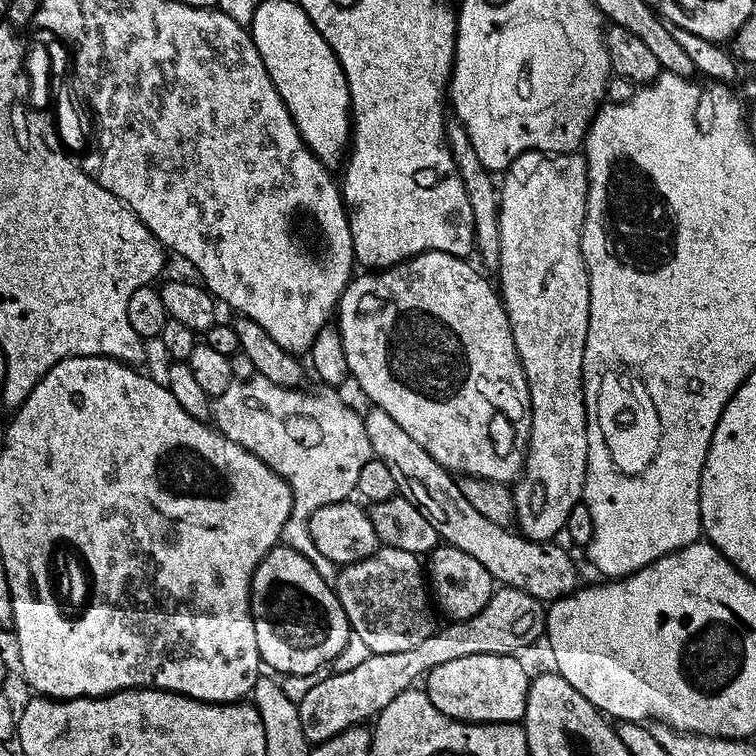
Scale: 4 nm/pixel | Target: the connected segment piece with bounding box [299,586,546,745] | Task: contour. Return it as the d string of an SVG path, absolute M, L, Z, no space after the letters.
M497 587L492 593L490 602L474 614L474 618L453 620L445 623L439 630L430 634L413 646L411 650L398 650L398 654L371 653L366 662L345 673L333 671L318 686L308 691L306 698L299 704L302 731L313 745L340 735L348 727L363 725L380 715L380 711L398 694L417 683L416 679L424 678L444 662L467 655L513 655L520 654L536 639L546 632L546 608L541 601L535 600L517 588Z

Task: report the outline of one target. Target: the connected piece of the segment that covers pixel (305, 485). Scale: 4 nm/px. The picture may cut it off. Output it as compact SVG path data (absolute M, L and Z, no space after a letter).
M258 375L252 376L249 380L233 379L232 384L226 387L226 392L215 397L211 405L211 419L223 436L257 456L262 462L266 462L270 470L277 472L292 487L292 513L283 527L281 541L287 547L298 550L298 554L302 554L312 563L322 580L327 585L335 587L339 565L332 564L330 558L323 556L318 546L314 546L310 538L308 520L314 514L314 510L349 499L357 491L362 466L374 457L363 415L359 411L356 413L336 393L339 391L328 386L319 390L321 392L304 392L305 390L300 388L283 388Z

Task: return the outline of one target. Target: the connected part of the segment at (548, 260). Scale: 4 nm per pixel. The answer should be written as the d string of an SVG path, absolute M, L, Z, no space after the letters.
M524 152L503 173L505 184L499 189L500 193L500 284L498 292L503 299L505 312L509 318L510 330L516 339L517 354L520 355L522 370L525 372L529 386L529 402L532 404L532 432L529 434L527 456L524 460L523 471L512 488L512 497L516 507L515 527L521 536L530 540L552 542L556 535L564 532L566 522L570 518L570 510L581 503L584 495L584 479L588 465L588 430L590 427L590 413L584 405L584 351L586 350L586 330L588 329L588 311L590 310L590 286L588 285L588 271L582 258L580 235L586 218L588 205L588 161L576 152Z

